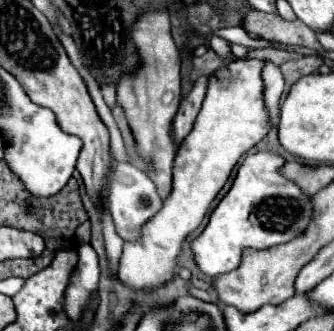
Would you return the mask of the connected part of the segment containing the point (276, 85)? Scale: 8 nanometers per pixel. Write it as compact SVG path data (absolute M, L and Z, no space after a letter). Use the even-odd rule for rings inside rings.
M266 61L262 77L264 77L264 85L266 85L266 91L264 91L266 107L270 111L272 125L278 125L278 117L280 117L278 101L280 101L280 95L282 95L282 89L284 89L284 79L282 79L280 67L274 65L274 63L270 63L270 61Z

